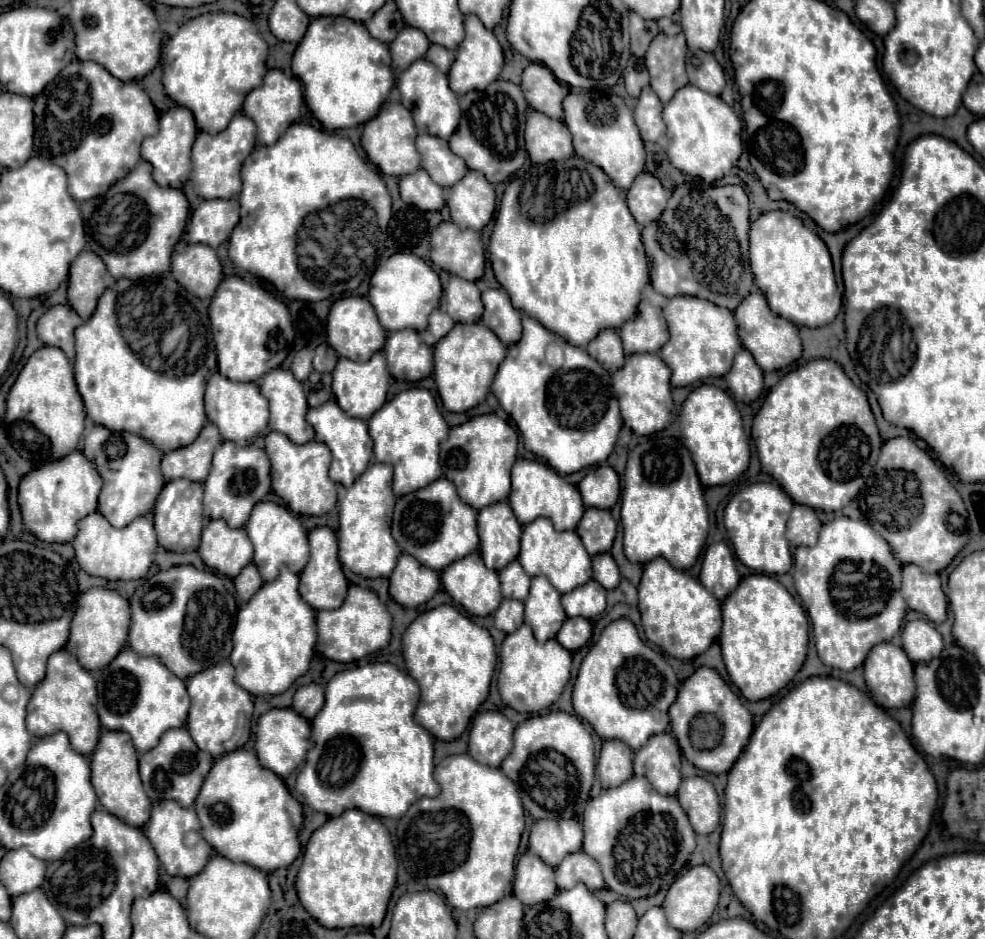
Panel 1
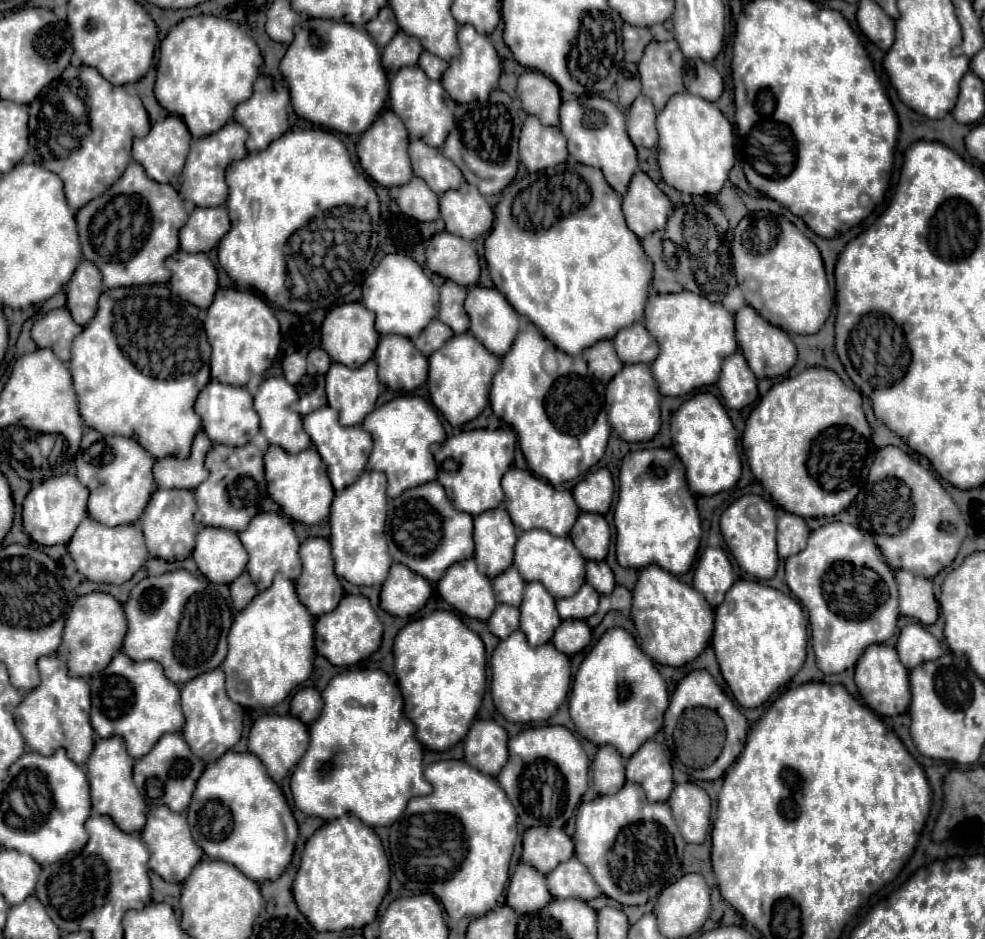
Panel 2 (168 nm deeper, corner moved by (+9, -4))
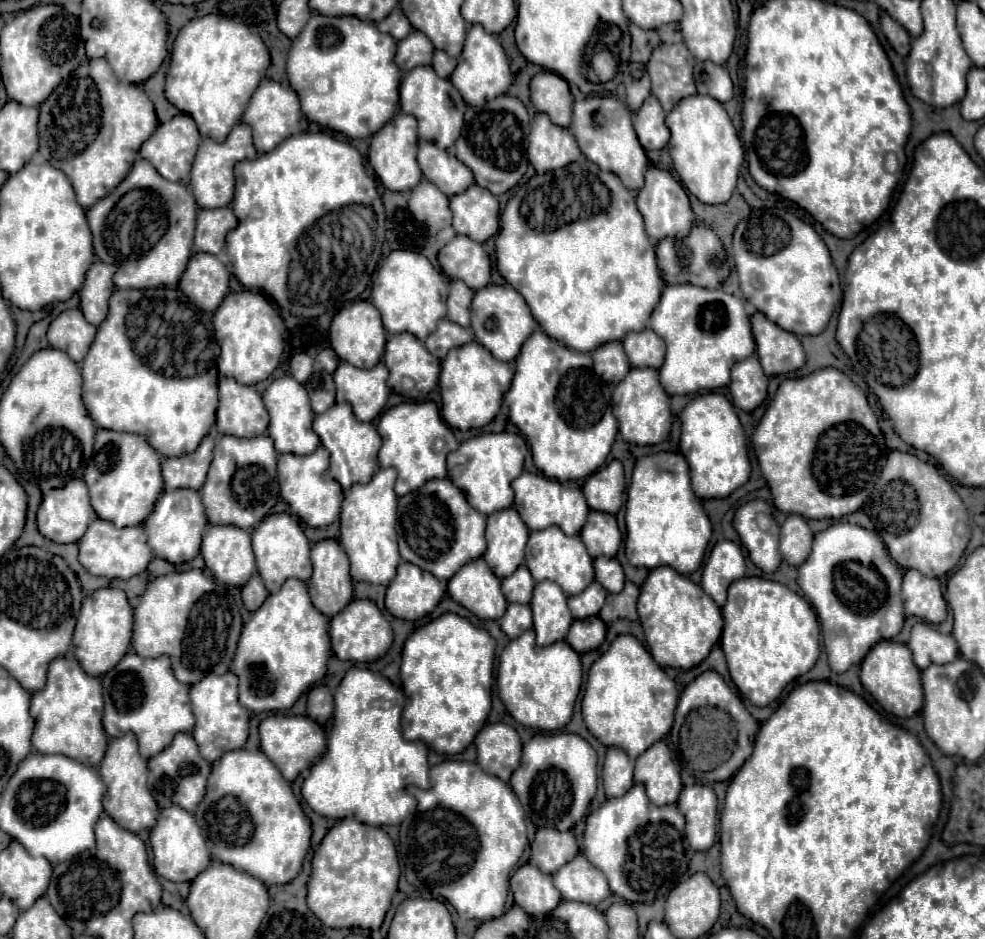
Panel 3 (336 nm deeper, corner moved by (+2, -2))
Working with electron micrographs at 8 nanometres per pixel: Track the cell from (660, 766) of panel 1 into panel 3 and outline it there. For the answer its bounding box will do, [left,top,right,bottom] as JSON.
[635,741,681,805]

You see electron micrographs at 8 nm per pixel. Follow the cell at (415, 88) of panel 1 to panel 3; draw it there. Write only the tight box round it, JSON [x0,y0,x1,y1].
[399,65,467,149]

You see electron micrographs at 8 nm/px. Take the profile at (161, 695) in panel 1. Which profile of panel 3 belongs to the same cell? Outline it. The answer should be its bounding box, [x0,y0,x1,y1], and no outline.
[103,651,195,759]

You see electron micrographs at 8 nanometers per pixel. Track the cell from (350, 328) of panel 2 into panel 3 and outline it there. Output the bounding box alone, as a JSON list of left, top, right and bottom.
[329,301,387,369]

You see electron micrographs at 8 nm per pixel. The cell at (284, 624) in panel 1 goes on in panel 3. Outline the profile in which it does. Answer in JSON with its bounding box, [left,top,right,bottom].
[231,581,329,713]

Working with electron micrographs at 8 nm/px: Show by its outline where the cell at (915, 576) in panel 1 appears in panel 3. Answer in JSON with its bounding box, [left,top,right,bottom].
[903,569,947,623]

